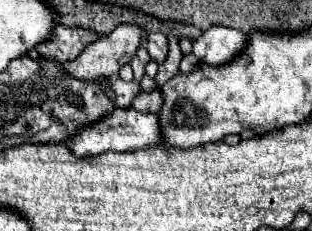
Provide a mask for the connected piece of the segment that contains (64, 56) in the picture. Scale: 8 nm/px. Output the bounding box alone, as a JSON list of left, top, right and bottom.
[37,25,101,63]

